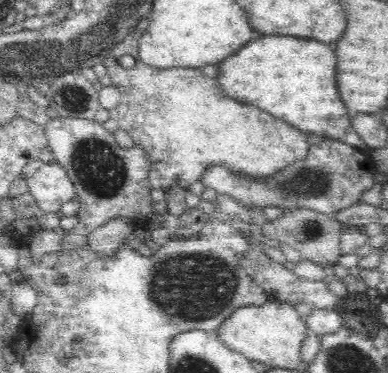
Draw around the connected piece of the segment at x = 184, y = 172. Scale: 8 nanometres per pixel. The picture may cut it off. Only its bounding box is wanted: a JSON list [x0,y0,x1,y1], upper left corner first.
[103,21,312,193]

